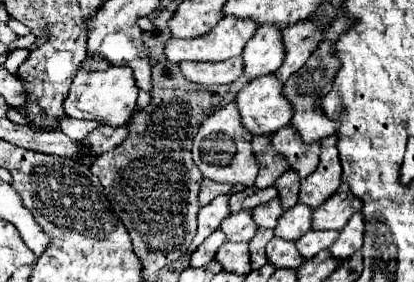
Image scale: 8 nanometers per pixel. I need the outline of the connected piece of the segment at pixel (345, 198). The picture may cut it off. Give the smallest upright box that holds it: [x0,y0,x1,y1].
[312,183,362,231]

